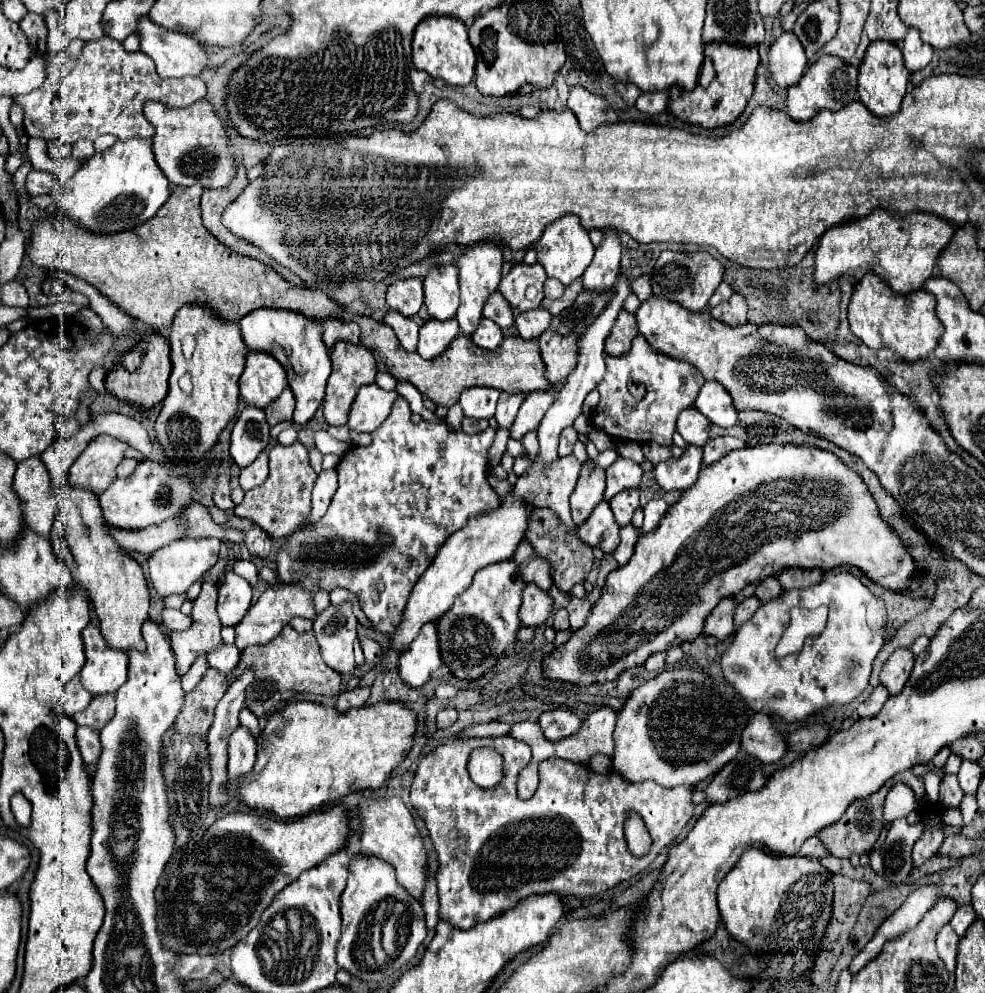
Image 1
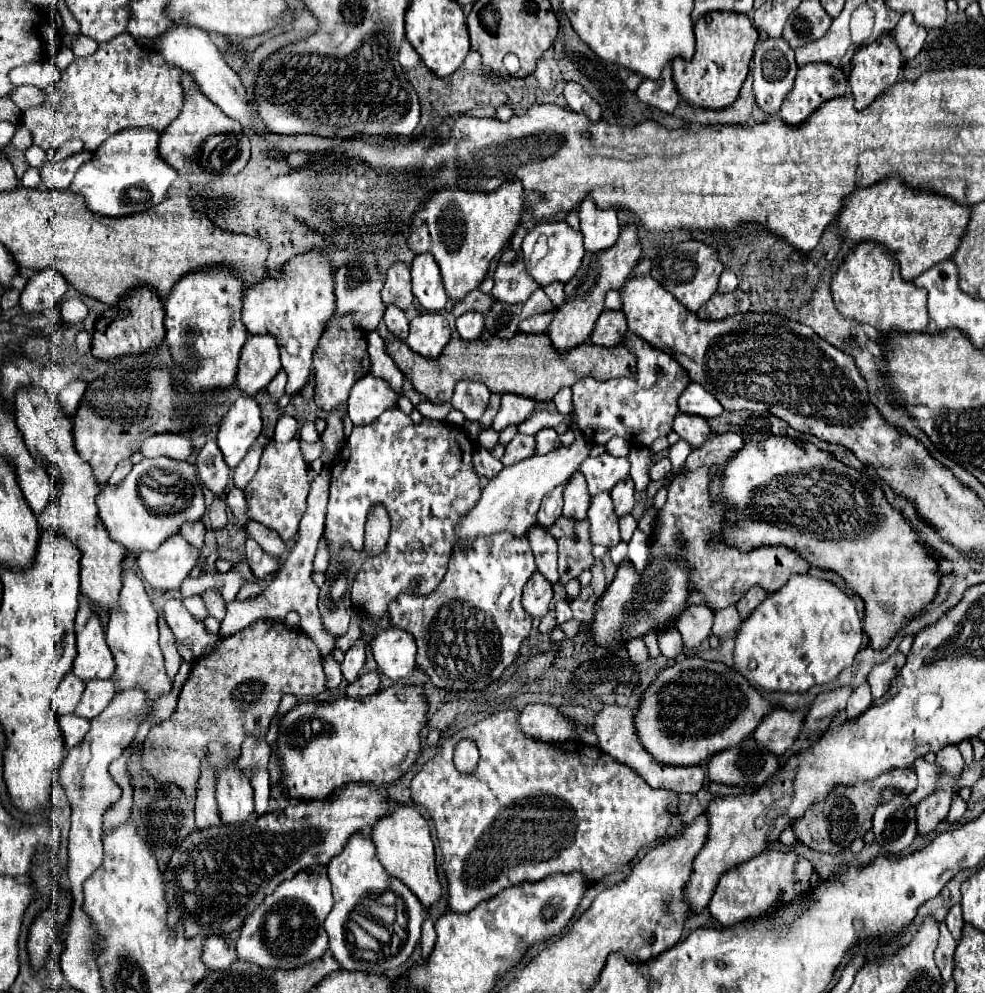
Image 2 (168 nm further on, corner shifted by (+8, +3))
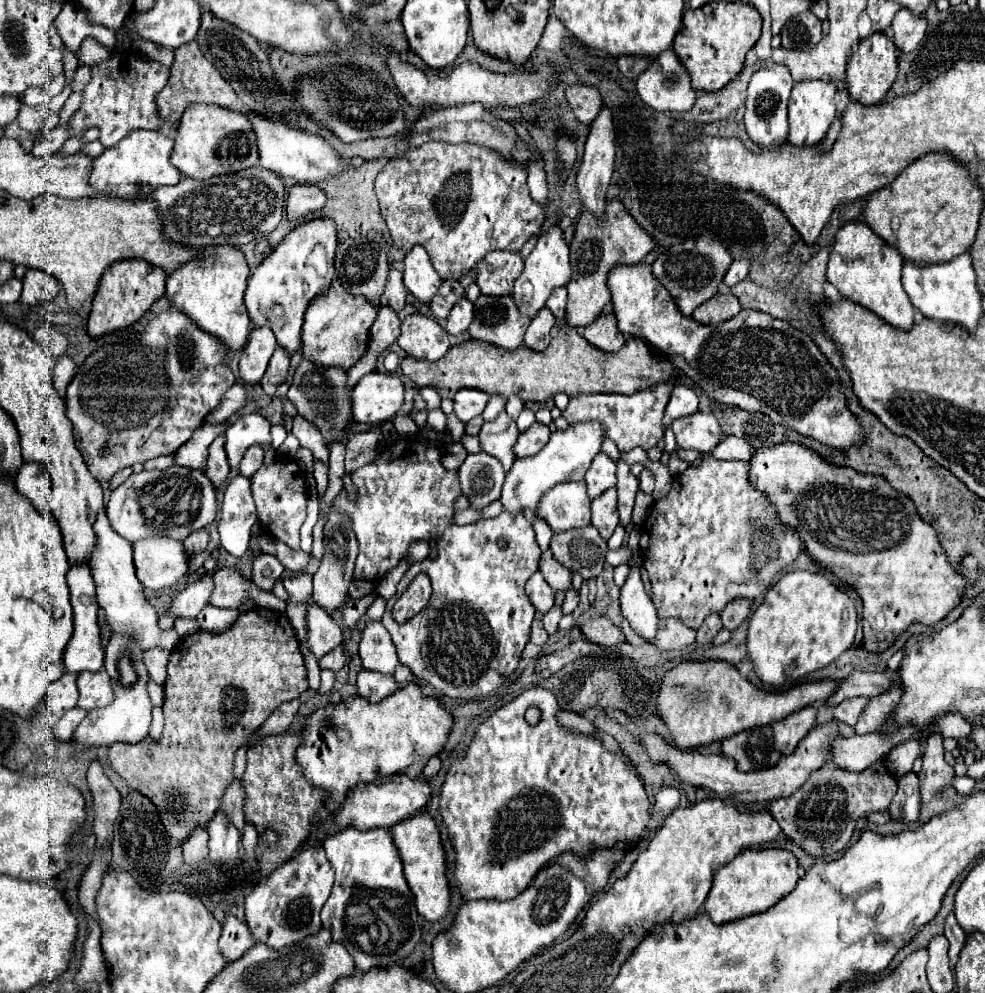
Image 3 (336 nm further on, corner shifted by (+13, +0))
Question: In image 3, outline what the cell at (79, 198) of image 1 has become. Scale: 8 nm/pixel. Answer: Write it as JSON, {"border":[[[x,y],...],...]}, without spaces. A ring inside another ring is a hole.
{"border":[[[130,132],[124,140],[120,140],[118,146],[112,146],[104,150],[96,160],[90,174],[90,184],[106,196],[118,196],[128,200],[146,200],[148,194],[160,186],[176,184],[182,180],[182,174],[178,168],[170,164],[170,154],[174,148],[174,140],[170,136],[164,136],[162,132]]]}

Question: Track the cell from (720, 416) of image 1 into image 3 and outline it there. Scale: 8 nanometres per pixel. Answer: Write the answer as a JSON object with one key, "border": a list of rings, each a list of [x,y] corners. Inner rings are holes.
{"border":[[[676,384],[672,388],[666,412],[664,412],[664,428],[668,428],[676,418],[690,416],[698,412],[698,396],[692,388],[684,384]]]}

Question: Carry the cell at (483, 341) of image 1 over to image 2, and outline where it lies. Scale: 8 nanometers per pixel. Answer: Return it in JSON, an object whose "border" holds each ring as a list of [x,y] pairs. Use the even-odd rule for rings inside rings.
{"border":[[[463,313],[457,319],[457,331],[465,341],[475,341],[485,331],[485,319],[481,317],[481,313]]]}

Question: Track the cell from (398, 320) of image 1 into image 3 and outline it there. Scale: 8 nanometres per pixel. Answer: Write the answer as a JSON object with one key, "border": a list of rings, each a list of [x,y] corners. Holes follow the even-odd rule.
{"border":[[[380,306],[378,316],[370,328],[370,342],[368,342],[368,350],[366,354],[348,370],[348,384],[350,388],[356,386],[356,382],[368,374],[368,366],[376,364],[376,358],[390,346],[396,342],[396,338],[400,336],[400,318],[396,312],[392,312],[392,308],[388,306]]]}

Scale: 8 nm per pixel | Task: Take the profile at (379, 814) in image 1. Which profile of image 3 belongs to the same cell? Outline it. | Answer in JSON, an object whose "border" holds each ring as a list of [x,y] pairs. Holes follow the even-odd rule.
{"border":[[[420,812],[414,818],[408,818],[390,828],[394,836],[394,844],[404,862],[404,874],[408,886],[416,896],[416,908],[422,918],[428,922],[442,920],[448,914],[450,906],[450,886],[446,878],[446,852],[442,846],[442,838],[436,826],[436,820],[428,812]]]}

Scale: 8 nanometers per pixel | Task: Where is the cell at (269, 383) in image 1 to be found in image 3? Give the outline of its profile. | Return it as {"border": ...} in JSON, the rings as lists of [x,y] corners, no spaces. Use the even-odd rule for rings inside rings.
{"border":[[[252,328],[248,342],[244,346],[242,358],[240,358],[240,378],[246,384],[258,384],[268,368],[268,360],[272,352],[276,350],[278,342],[272,330],[264,328]]]}

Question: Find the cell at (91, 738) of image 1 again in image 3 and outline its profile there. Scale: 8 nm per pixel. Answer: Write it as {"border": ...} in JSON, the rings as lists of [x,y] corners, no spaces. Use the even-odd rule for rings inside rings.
{"border":[[[72,708],[72,710],[68,710],[68,712],[58,720],[58,724],[56,724],[56,736],[58,736],[58,740],[68,742],[68,740],[72,738],[74,730],[78,728],[78,724],[82,722],[84,716],[86,716],[86,710],[82,710],[82,708]]]}

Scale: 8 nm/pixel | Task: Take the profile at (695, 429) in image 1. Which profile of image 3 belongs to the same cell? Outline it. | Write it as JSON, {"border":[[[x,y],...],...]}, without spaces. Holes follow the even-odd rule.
{"border":[[[696,412],[672,422],[678,448],[694,448],[702,454],[712,452],[722,440],[722,430],[712,412]]]}

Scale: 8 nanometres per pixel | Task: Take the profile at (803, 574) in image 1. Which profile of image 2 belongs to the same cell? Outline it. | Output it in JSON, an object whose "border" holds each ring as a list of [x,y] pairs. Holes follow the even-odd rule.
{"border":[[[709,469],[683,471],[673,477],[667,487],[667,503],[657,515],[657,523],[651,539],[653,555],[675,555],[679,543],[687,545],[687,563],[691,567],[691,581],[699,593],[707,597],[713,611],[727,605],[735,605],[753,585],[763,585],[765,591],[773,593],[781,589],[791,575],[809,573],[809,563],[801,561],[791,549],[785,547],[761,547],[751,553],[741,553],[727,547],[721,541],[723,505],[709,499]]]}

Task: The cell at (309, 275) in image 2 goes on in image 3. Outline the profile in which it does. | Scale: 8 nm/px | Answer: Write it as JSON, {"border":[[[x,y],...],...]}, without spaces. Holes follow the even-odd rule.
{"border":[[[314,218],[296,226],[288,236],[262,260],[256,272],[248,278],[246,308],[254,326],[268,326],[276,332],[276,340],[288,352],[300,348],[300,328],[304,312],[318,292],[330,288],[334,278],[334,254],[338,246],[336,224],[332,218]],[[284,310],[284,314],[276,314]]]}

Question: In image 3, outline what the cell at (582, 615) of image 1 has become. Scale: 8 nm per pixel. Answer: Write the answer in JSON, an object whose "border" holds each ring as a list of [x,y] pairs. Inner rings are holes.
{"border":[[[552,606],[552,608],[544,614],[542,622],[544,622],[544,628],[546,628],[546,632],[548,632],[550,636],[552,636],[552,634],[556,634],[560,618],[562,618],[562,608],[560,608],[560,606]]]}

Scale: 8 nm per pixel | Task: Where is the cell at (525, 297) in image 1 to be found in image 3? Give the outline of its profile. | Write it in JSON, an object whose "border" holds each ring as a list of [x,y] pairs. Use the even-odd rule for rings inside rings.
{"border":[[[488,252],[476,264],[476,284],[482,294],[506,296],[512,294],[516,276],[520,276],[524,260],[518,252]]]}

